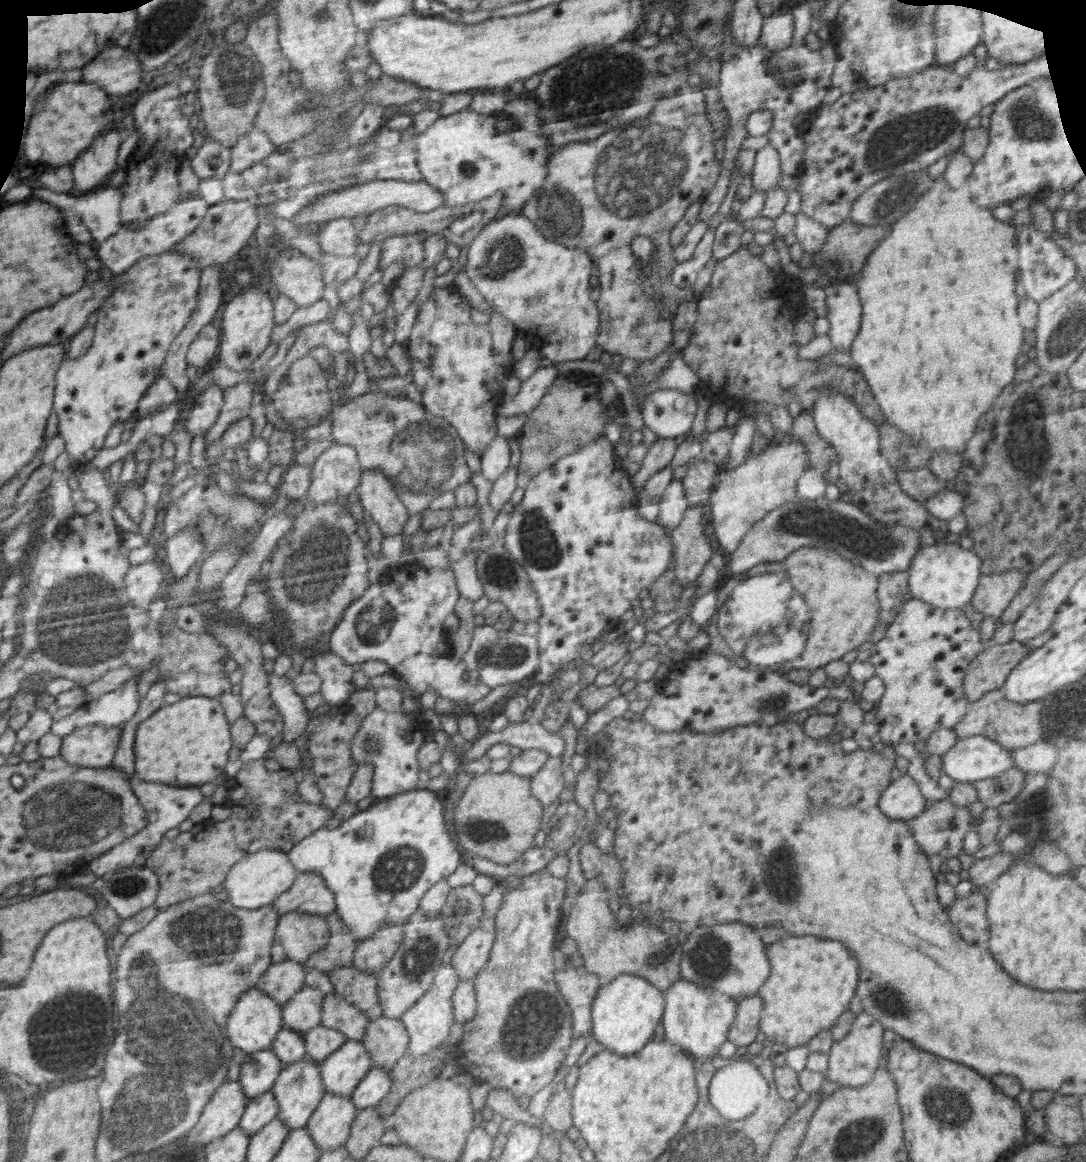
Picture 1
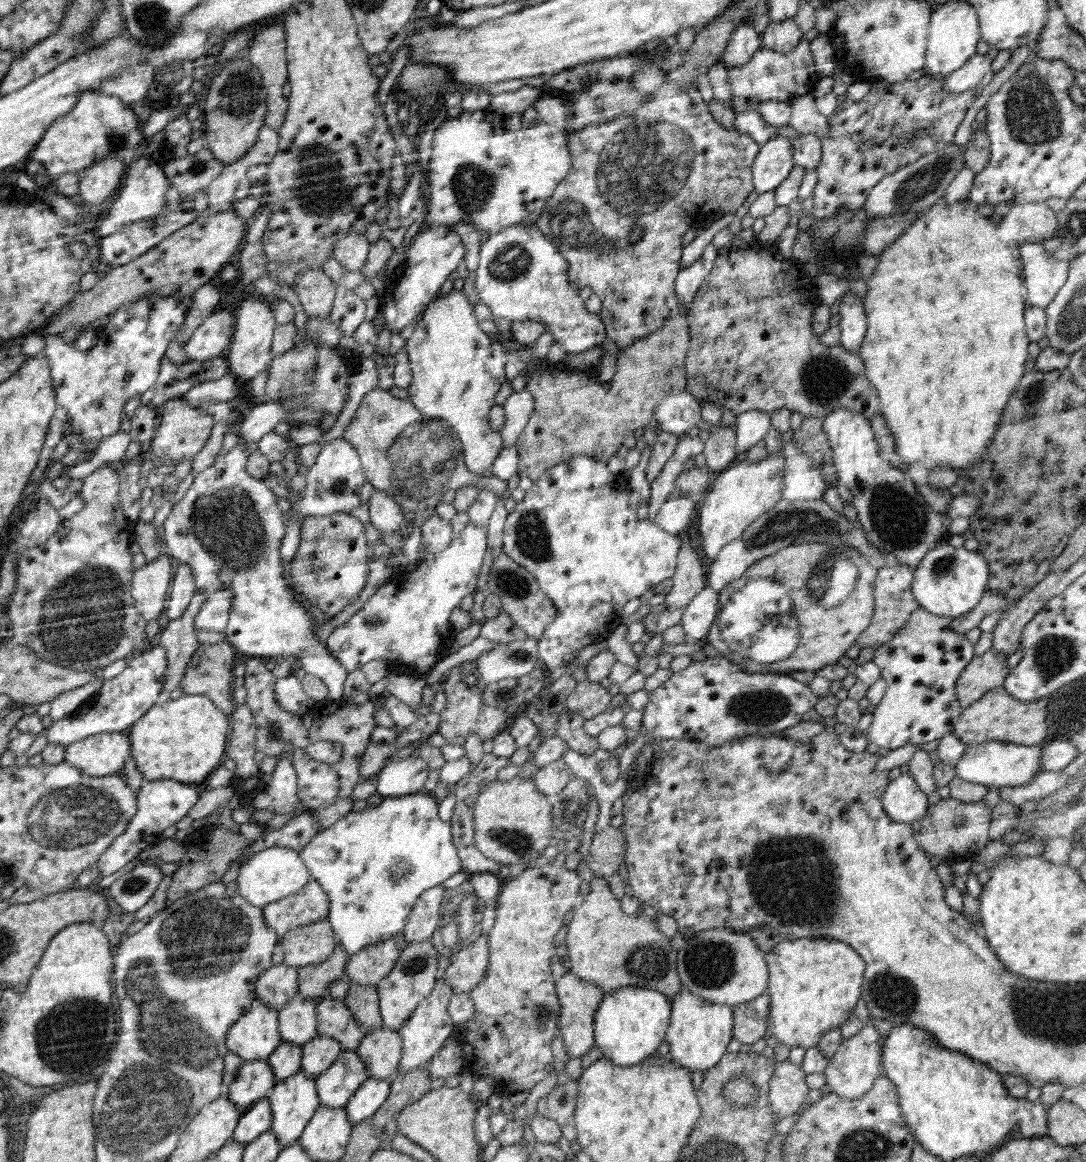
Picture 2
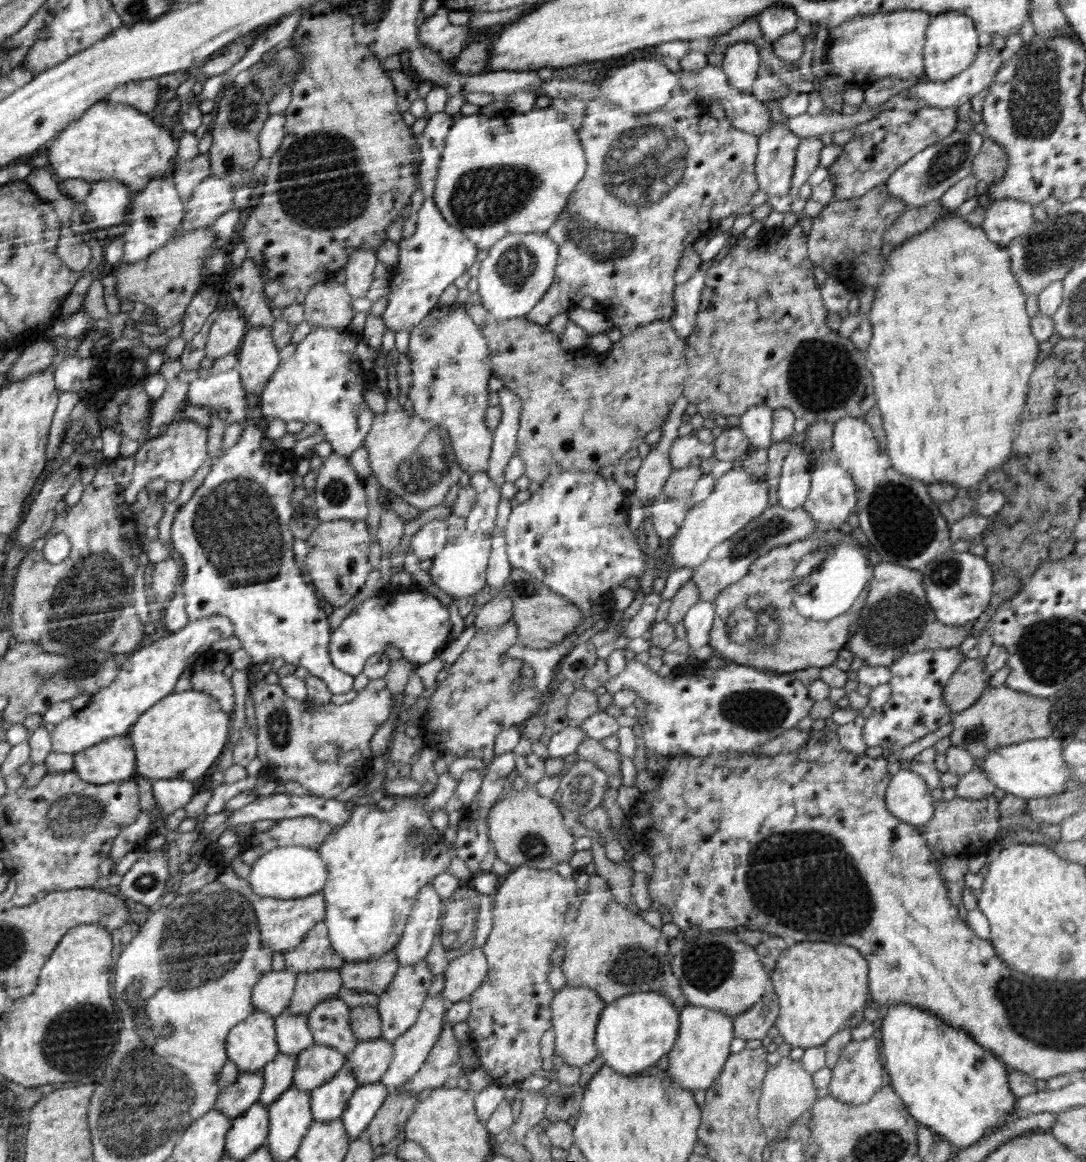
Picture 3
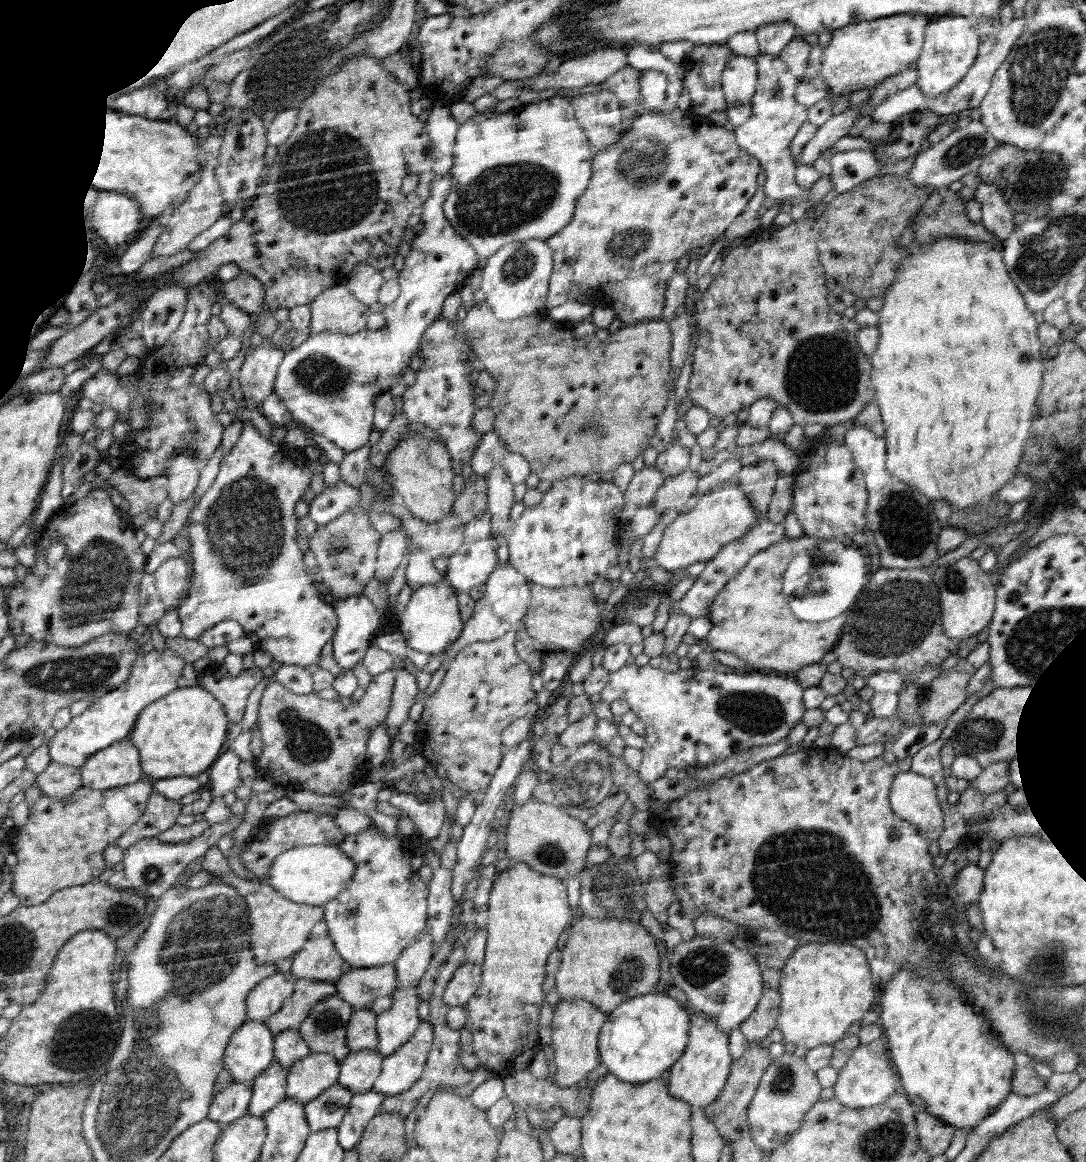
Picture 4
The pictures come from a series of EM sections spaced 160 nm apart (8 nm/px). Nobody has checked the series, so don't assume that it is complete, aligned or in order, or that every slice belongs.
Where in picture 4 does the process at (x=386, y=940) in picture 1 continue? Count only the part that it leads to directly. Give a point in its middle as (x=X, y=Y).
(x=361, y=987)

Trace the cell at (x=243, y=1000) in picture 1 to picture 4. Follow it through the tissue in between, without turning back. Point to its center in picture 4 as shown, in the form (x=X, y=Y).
(x=252, y=1051)

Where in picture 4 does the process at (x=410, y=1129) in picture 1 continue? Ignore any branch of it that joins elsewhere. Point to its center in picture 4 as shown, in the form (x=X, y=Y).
(x=456, y=1134)

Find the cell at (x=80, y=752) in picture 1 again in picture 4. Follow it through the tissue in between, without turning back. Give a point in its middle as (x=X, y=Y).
(x=119, y=765)

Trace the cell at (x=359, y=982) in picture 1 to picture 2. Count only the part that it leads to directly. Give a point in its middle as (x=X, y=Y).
(x=363, y=1001)

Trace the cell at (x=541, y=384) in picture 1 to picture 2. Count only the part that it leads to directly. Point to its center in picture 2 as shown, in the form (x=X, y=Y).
(x=518, y=408)

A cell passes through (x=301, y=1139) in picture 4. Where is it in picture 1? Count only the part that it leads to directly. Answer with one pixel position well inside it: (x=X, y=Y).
(x=300, y=1087)

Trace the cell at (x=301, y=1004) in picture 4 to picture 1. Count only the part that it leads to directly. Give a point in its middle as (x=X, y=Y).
(x=340, y=954)

